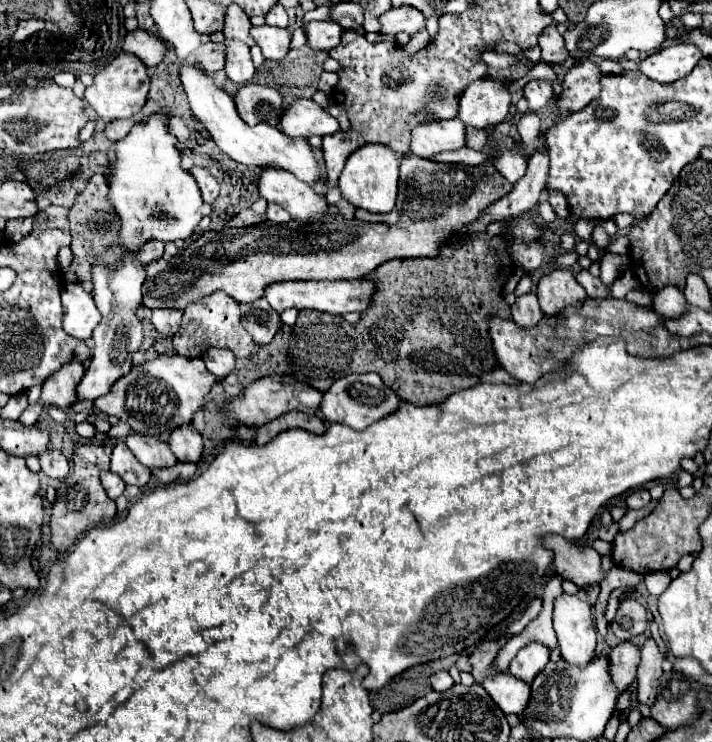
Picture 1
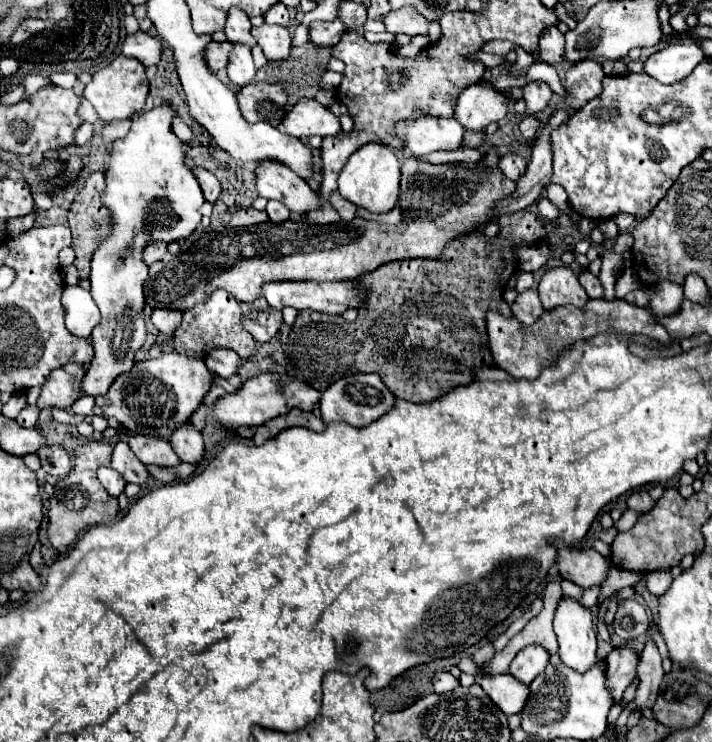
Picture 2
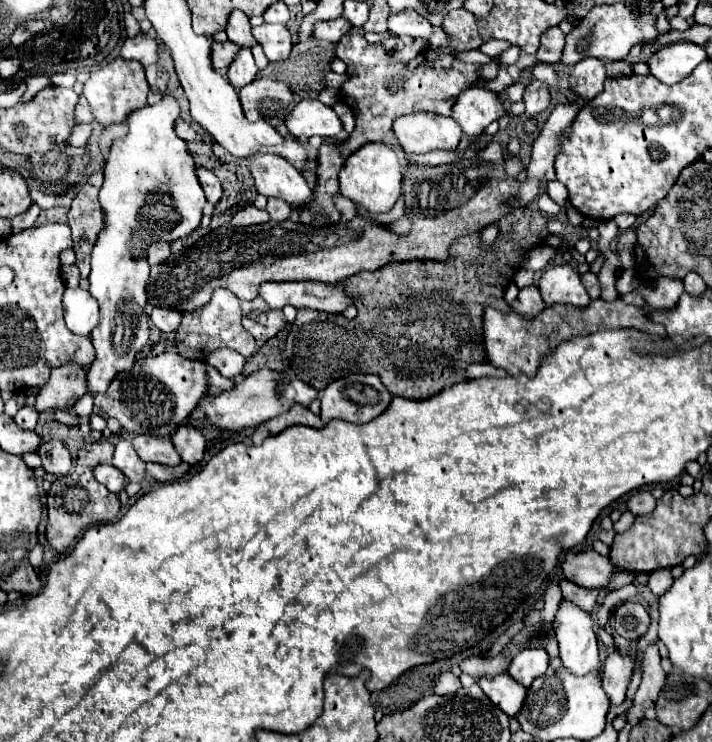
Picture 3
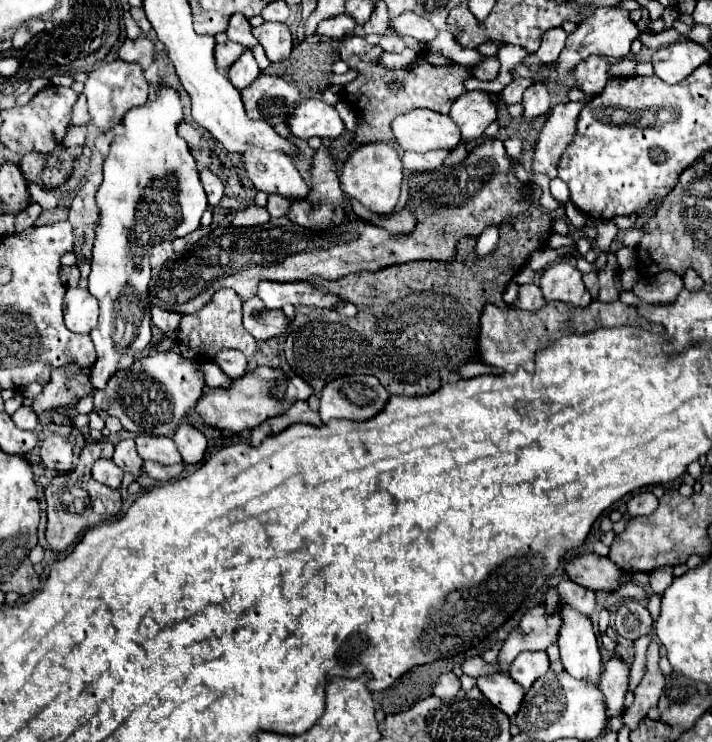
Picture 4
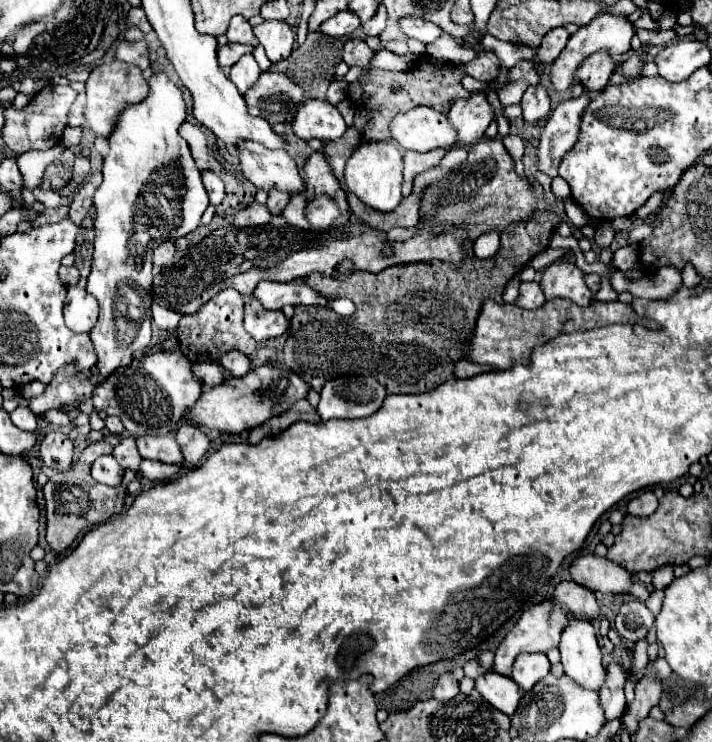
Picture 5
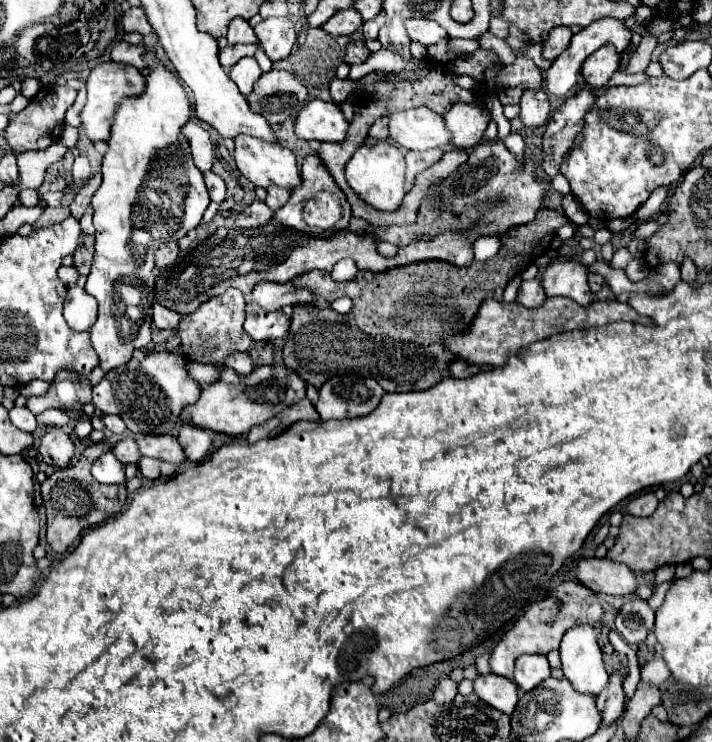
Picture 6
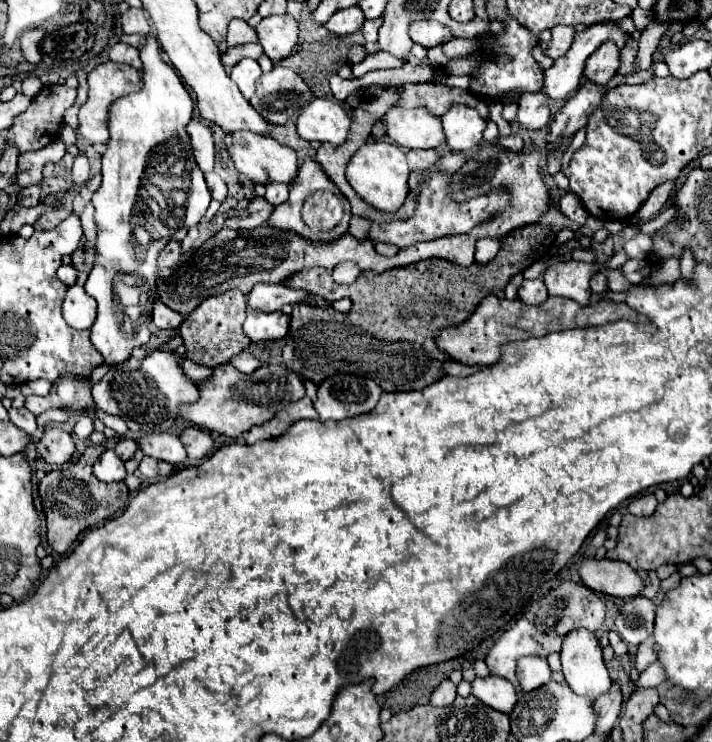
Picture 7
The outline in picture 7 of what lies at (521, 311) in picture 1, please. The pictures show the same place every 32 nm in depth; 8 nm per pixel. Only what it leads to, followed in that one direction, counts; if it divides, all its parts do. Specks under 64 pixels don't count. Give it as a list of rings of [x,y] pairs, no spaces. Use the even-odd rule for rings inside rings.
[[[540,278],[538,280],[524,280],[518,290],[518,298],[528,306],[538,306],[548,298],[548,292],[544,290],[544,282]]]

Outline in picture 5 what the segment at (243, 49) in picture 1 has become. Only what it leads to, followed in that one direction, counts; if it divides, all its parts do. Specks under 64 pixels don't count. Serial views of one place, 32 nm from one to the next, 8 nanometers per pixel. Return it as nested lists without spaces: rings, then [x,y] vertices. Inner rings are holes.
[[[244,54],[244,58],[240,58],[230,68],[230,74],[228,74],[228,78],[236,84],[236,88],[240,92],[248,90],[256,82],[258,76],[260,76],[260,68],[258,68],[258,64],[256,64],[256,60],[254,60],[252,54]]]

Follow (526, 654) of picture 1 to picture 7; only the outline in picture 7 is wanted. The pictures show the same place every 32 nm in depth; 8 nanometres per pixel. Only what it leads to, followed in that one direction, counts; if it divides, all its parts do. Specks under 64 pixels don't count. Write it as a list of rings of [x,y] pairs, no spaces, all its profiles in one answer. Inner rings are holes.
[[[524,656],[516,664],[516,680],[518,680],[518,684],[522,686],[524,692],[530,692],[530,690],[542,686],[550,678],[552,678],[552,672],[550,672],[546,658]]]

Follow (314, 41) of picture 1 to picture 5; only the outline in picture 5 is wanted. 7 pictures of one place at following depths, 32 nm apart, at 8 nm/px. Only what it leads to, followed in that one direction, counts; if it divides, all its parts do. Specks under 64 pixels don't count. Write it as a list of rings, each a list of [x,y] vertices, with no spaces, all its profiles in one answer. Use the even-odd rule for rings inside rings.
[[[344,10],[328,18],[326,22],[322,22],[318,30],[330,38],[342,38],[342,36],[350,36],[358,26],[360,26],[360,20],[352,12]]]

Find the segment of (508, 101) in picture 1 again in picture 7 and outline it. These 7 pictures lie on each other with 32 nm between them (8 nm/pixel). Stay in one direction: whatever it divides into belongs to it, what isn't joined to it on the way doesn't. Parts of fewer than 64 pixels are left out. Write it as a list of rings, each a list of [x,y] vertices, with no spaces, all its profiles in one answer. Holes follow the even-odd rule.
[[[454,104],[442,116],[442,124],[446,132],[446,144],[452,150],[460,150],[460,152],[468,152],[476,148],[486,128],[486,120],[480,118],[476,110],[464,104]]]

